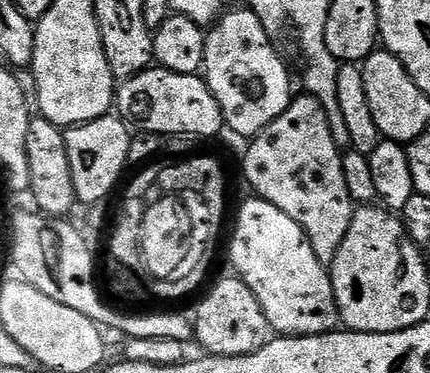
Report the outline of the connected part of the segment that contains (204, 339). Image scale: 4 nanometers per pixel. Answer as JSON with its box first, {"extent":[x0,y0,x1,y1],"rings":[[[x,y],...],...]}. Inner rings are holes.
{"extent":[193,275,273,356],"rings":[[[230,275],[206,289],[207,297],[193,313],[194,339],[212,356],[248,356],[273,339],[271,323],[257,302],[257,294],[238,275]]]}

